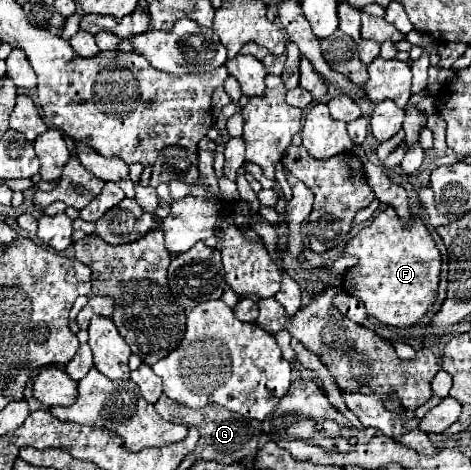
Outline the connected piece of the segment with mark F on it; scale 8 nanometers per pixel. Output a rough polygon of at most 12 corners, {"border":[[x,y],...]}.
{"border":[[387,206],[347,242],[343,290],[399,328],[421,324],[441,256],[421,216]]}

